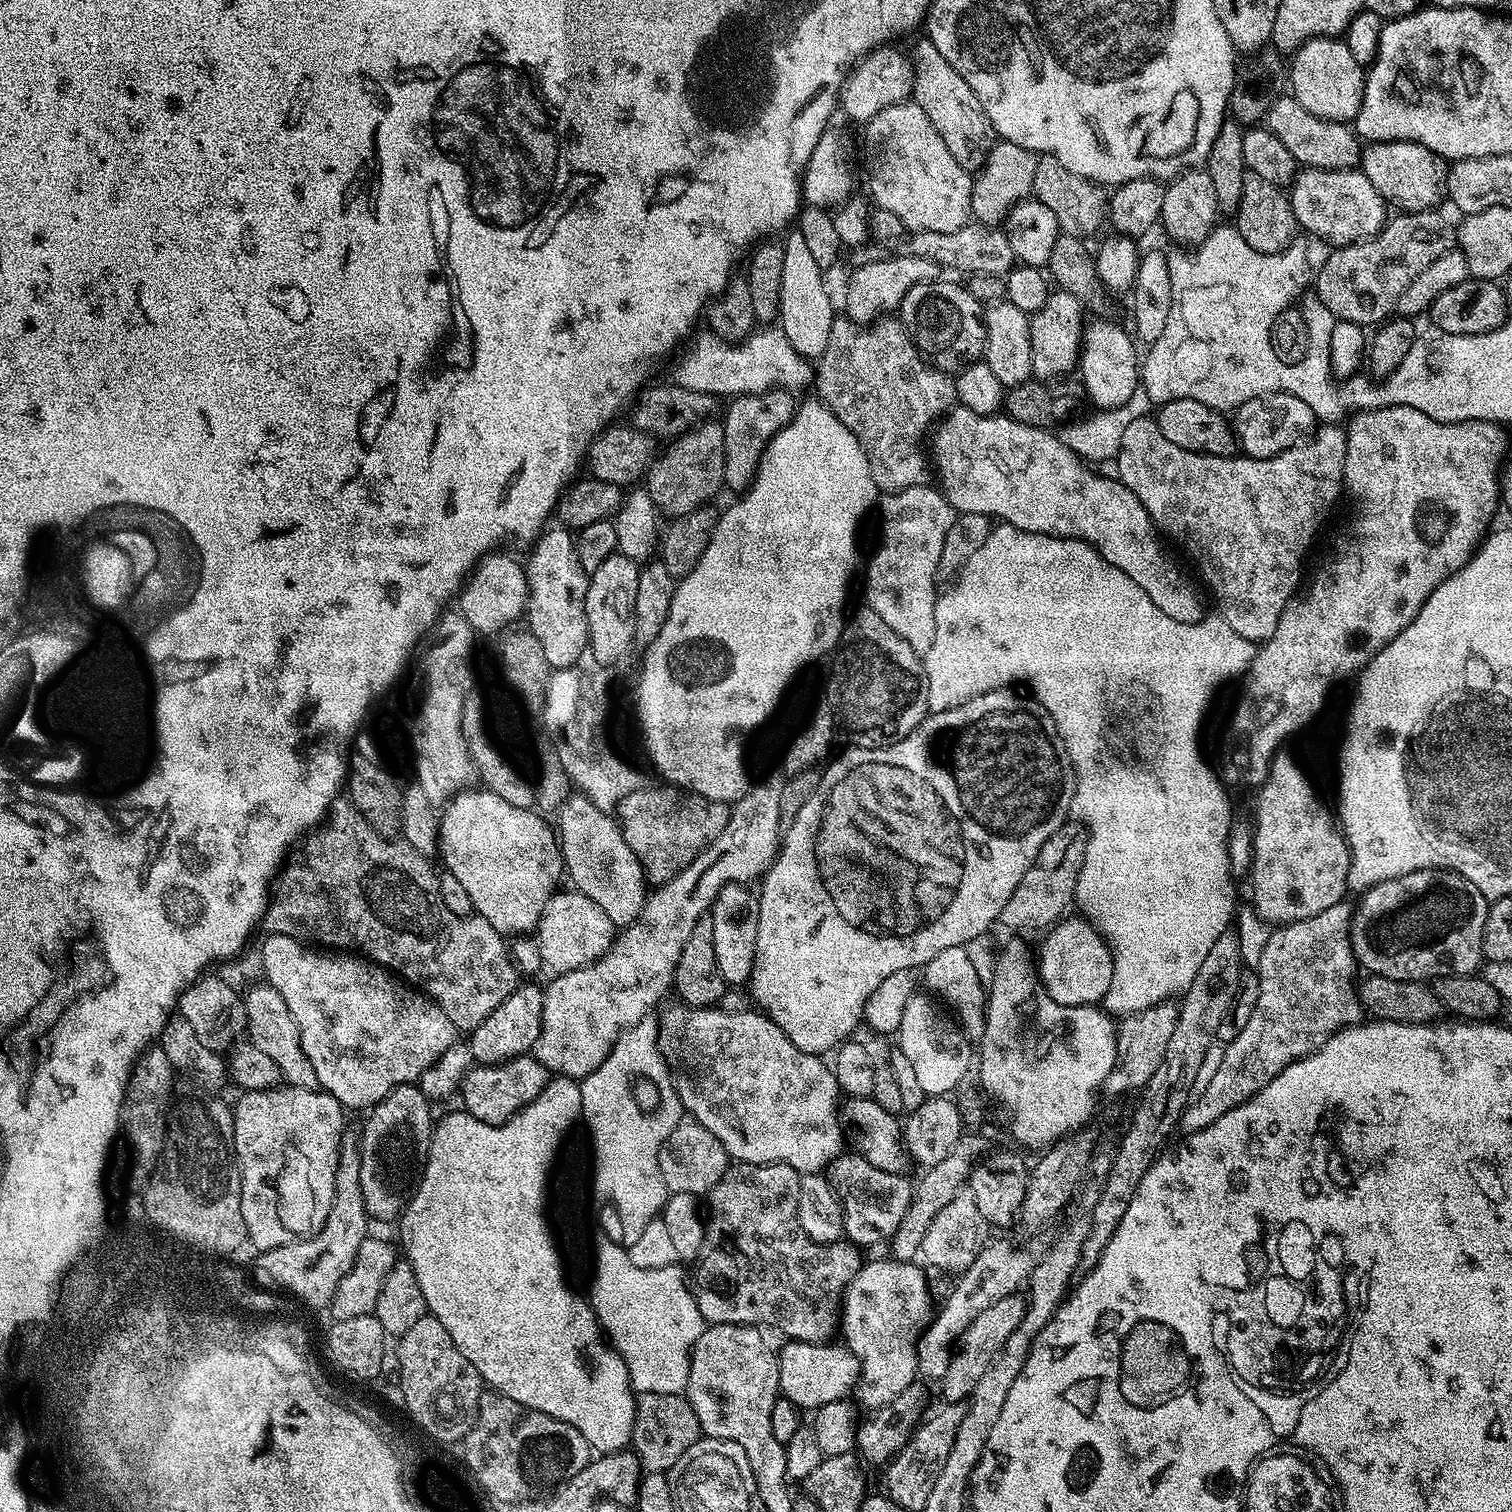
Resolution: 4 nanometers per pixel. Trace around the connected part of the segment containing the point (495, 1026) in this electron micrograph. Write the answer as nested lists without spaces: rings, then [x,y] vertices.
[[[521,983],[488,1017],[472,1029],[470,1043],[472,1059],[477,1065],[501,1064],[516,1056],[531,1053],[536,1047],[536,1039],[542,1026],[543,991],[532,984]]]

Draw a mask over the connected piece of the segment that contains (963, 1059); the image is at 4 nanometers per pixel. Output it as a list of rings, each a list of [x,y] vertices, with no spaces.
[[[913,994],[902,1010],[898,1050],[912,1063],[925,1097],[947,1097],[963,1082],[972,1064],[970,1041],[959,1023],[931,995],[920,995]]]

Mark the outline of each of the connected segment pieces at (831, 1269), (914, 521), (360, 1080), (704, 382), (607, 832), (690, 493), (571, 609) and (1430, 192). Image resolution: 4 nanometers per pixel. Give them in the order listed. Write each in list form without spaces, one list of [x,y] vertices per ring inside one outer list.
[[[736,1162],[728,1167],[723,1178],[708,1193],[704,1244],[701,1246],[699,1259],[707,1272],[716,1272],[716,1276],[726,1274],[728,1280],[736,1280],[736,1288],[744,1292],[744,1296],[740,1296],[744,1304],[696,1304],[709,1325],[773,1324],[784,1335],[782,1337],[789,1341],[804,1340],[806,1343],[818,1345],[823,1345],[827,1341],[826,1338],[831,1334],[832,1328],[834,1332],[833,1313],[831,1316],[828,1312],[819,1312],[816,1304],[841,1303],[844,1287],[860,1269],[861,1249],[851,1242],[816,1244],[801,1230],[798,1222],[800,1178],[801,1173],[796,1172],[790,1165]]]
[[[921,486],[918,488],[907,488],[901,492],[893,492],[891,494],[885,495],[883,499],[879,501],[878,512],[880,508],[880,545],[876,548],[876,553],[868,560],[868,569],[864,572],[864,596],[866,599],[867,607],[869,608],[896,608],[896,624],[891,624],[890,630],[894,630],[894,634],[898,634],[898,638],[906,638],[906,642],[910,642],[913,647],[920,638],[922,644],[928,644],[930,638],[930,632],[916,632],[916,630],[934,630],[934,610],[936,609],[936,598],[938,595],[938,581],[936,579],[935,570],[938,568],[938,560],[941,557],[942,546],[945,545],[946,534],[950,534],[953,530],[953,525],[956,522],[958,513],[955,508],[953,508],[952,503],[944,497],[944,493],[937,490],[935,487],[928,488],[929,486]]]
[[[268,934],[263,938],[265,939],[264,944],[261,943],[258,949],[264,963],[264,976],[267,983],[271,984],[274,990],[278,990],[278,994],[282,994],[286,1006],[290,1006],[290,1014],[294,1014],[294,1022],[298,1022],[302,1050],[306,1050],[306,1058],[310,1058],[310,1066],[314,1066],[314,1074],[318,1074],[319,1087],[323,1091],[329,1092],[345,1109],[371,1109],[372,1105],[377,1104],[382,1098],[386,1098],[386,1094],[390,1094],[390,1090],[403,1084],[419,1081],[420,1076],[427,1068],[434,1066],[434,1062],[438,1062],[438,1058],[442,1058],[442,1054],[446,1054],[446,1050],[450,1050],[450,1046],[458,1043],[458,1029],[454,1026],[454,1022],[450,1022],[450,1018],[446,1018],[446,1014],[438,1007],[436,1001],[425,995],[423,991],[409,986],[403,979],[397,978],[389,969],[360,954],[333,954],[328,950],[315,952],[312,946],[309,946],[305,941],[296,940],[286,934]]]
[[[778,326],[757,327],[739,344],[730,344],[711,330],[704,330],[698,336],[691,341],[688,356],[682,357],[672,368],[671,383],[680,388],[698,390],[717,398],[735,398],[768,392],[772,388],[797,390],[813,383],[814,368],[809,357],[798,354]]]
[[[581,792],[568,796],[556,819],[556,833],[565,871],[575,891],[584,893],[592,902],[598,903],[613,927],[631,925],[647,900],[648,879],[637,855],[626,842],[619,823],[609,813],[594,806],[592,800]]]
[[[705,422],[675,437],[664,453],[649,464],[646,487],[654,506],[668,518],[685,516],[705,507],[724,488],[724,425]]]
[[[549,527],[531,545],[532,553],[524,564],[524,573],[528,579],[526,628],[538,638],[546,654],[546,662],[552,670],[570,666],[583,652],[588,651],[586,590],[590,575],[582,570],[582,562],[578,562],[573,533],[567,527],[555,527]]]
[[[1405,140],[1372,142],[1361,151],[1359,167],[1374,182],[1374,190],[1389,205],[1406,212],[1426,212],[1445,203],[1448,194],[1449,161],[1421,144]]]

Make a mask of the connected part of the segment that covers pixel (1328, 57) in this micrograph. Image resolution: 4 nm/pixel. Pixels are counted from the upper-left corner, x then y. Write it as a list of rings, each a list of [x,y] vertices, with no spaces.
[[[1313,36],[1300,46],[1291,60],[1290,92],[1298,103],[1323,120],[1355,121],[1364,97],[1366,68],[1350,54],[1350,47],[1343,39]]]

